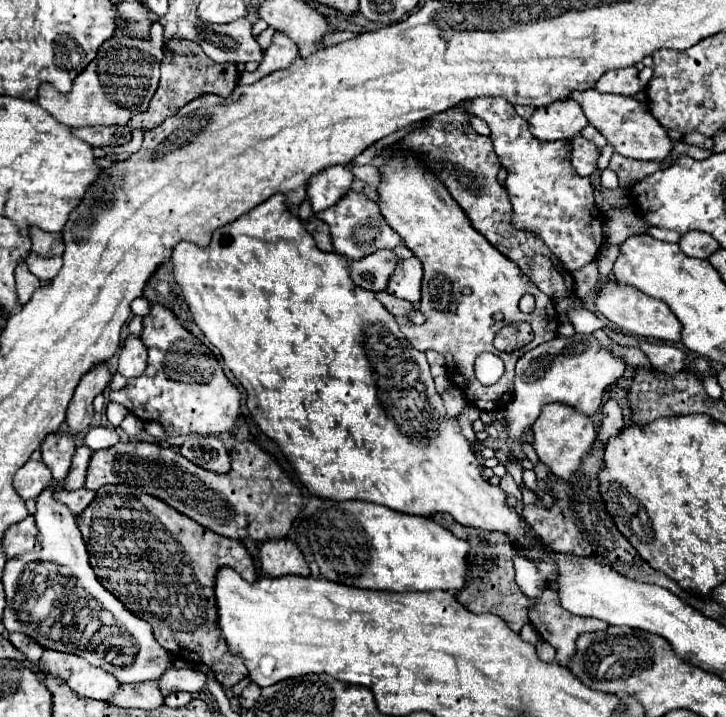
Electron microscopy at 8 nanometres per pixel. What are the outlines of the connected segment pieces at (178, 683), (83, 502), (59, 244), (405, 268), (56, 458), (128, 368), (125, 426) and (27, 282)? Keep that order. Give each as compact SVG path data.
M171 667L167 675L159 681L163 695L177 693L177 691L187 691L187 693L201 693L207 691L207 675L199 669L177 669Z
M85 487L77 491L55 491L55 501L67 505L75 515L79 515L91 503L93 497L95 497L95 491L89 491Z
M29 227L29 239L31 239L31 253L39 257L55 257L63 255L63 235L61 233L47 233L39 227Z
M411 257L411 259L403 259L399 261L399 265L395 267L395 273L389 279L387 291L407 299L411 303L419 303L421 299L421 277L423 277L423 265L419 259Z
M57 431L57 433L49 433L45 439L43 439L43 445L41 445L41 453L43 453L43 463L51 469L53 473L53 479L63 483L67 471L69 471L69 465L71 465L71 457L75 453L75 439L73 435L67 435L63 431Z
M129 335L119 351L117 371L123 377L139 377L147 367L147 349L139 337Z
M127 415L123 421L121 421L121 425L119 425L129 437L133 437L133 435L139 435L139 433L144 429L144 422L141 419L137 419L135 415Z
M19 261L19 265L15 267L15 281L17 281L17 295L19 295L19 303L27 303L33 295L33 291L41 285L39 279L27 269L25 261Z

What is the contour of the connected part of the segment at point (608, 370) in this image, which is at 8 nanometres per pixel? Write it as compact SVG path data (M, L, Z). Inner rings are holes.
M593 335L555 337L553 341L541 343L539 347L523 353L515 365L513 397L499 409L503 415L503 429L513 441L521 441L523 435L533 427L541 409L549 403L565 403L579 413L593 417L601 407L601 397L607 385L615 383L625 371L625 361L613 357L599 345Z

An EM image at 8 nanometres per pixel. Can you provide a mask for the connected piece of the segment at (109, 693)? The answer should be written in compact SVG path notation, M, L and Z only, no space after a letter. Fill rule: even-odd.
M45 649L37 667L41 671L53 671L53 675L67 679L73 691L89 699L107 701L119 691L121 685L113 675L107 675L105 669L93 667L83 657L73 653Z

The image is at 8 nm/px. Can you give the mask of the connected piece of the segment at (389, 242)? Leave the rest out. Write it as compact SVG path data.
M353 191L351 195L347 195L347 199L341 199L335 207L319 213L317 217L321 217L331 227L331 239L335 251L349 255L349 259L353 261L363 259L365 255L371 255L379 249L395 249L401 243L399 235L395 235L395 231L383 219L379 205L367 199L363 193Z

